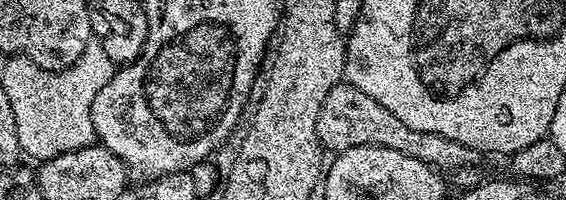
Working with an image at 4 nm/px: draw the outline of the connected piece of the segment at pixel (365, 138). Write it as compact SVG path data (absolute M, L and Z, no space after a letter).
M347 84L335 86L326 96L318 116L318 136L321 146L328 152L359 146L381 146L402 152L402 156L414 156L414 160L422 160L422 164L441 172L460 170L480 158L479 151L466 148L438 132L418 132L418 128L402 124L402 120L398 120L390 108L382 108L378 100L370 100L366 92Z

